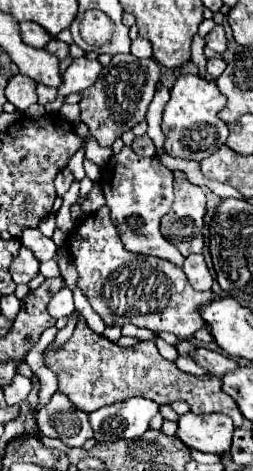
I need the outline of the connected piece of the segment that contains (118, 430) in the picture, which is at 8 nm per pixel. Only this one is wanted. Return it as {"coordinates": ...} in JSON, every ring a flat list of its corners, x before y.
{"coordinates":[[135,396,91,412,89,422,97,442,115,442,119,438,137,438,145,434,157,412,159,404,149,398]]}

